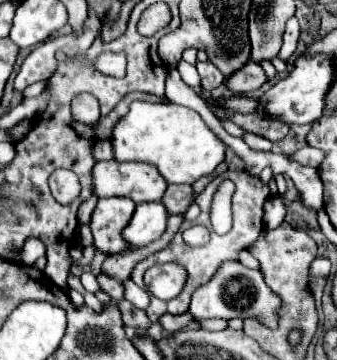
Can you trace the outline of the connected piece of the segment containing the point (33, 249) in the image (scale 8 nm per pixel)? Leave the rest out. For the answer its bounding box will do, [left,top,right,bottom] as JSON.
[21,238,45,266]

